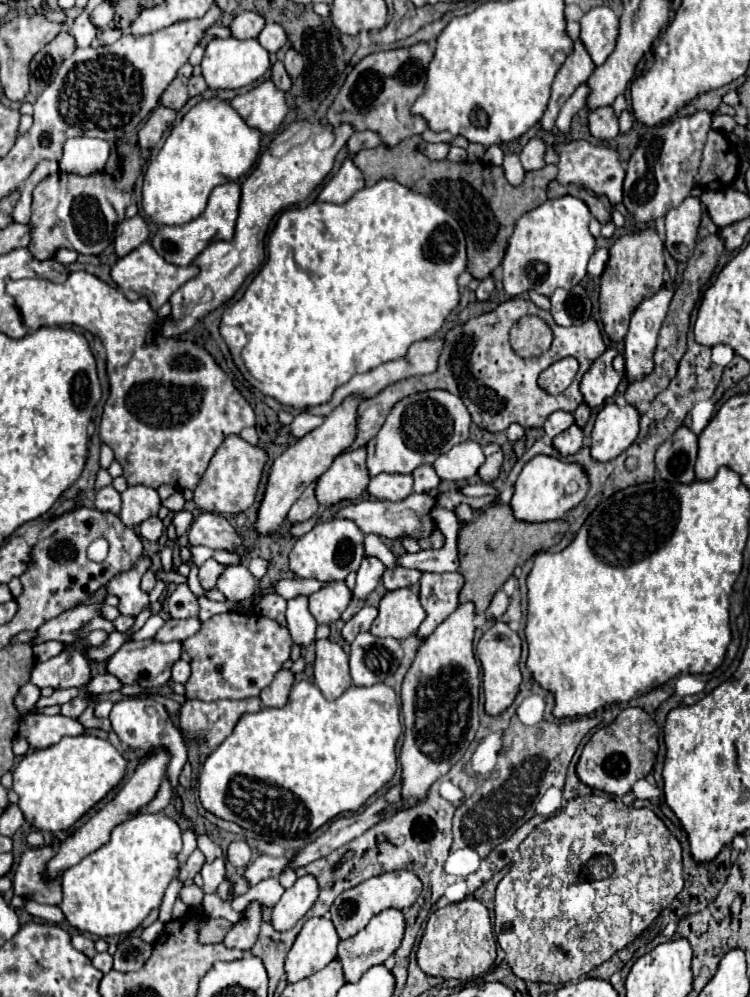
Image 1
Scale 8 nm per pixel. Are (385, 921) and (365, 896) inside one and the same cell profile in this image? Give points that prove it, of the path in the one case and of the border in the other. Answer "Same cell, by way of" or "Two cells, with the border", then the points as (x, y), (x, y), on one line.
Two cells, with the border (348, 938), (358, 934), (360, 930), (363, 930), (370, 923), (370, 920), (376, 914), (380, 914), (385, 909), (396, 908), (396, 910), (403, 911)

